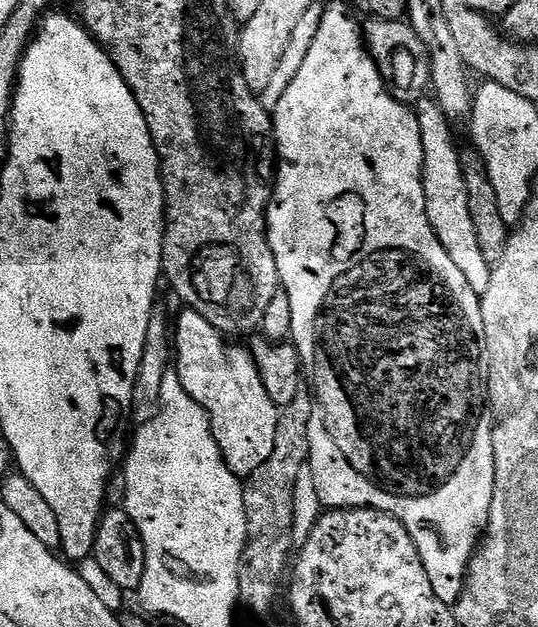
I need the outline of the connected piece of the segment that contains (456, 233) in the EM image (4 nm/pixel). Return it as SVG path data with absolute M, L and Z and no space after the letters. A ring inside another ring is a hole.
M433 99L419 101L416 112L420 123L420 139L424 147L424 199L432 231L436 231L444 251L448 251L449 257L452 258L452 263L460 267L460 272L463 273L464 279L468 279L472 291L481 295L488 291L488 283L492 283L492 266L480 252L480 243L476 243L476 227L472 227L472 215L468 215L468 191L464 187L460 149L459 146L454 146L454 137L450 134L451 123L444 111L440 111L438 102Z

